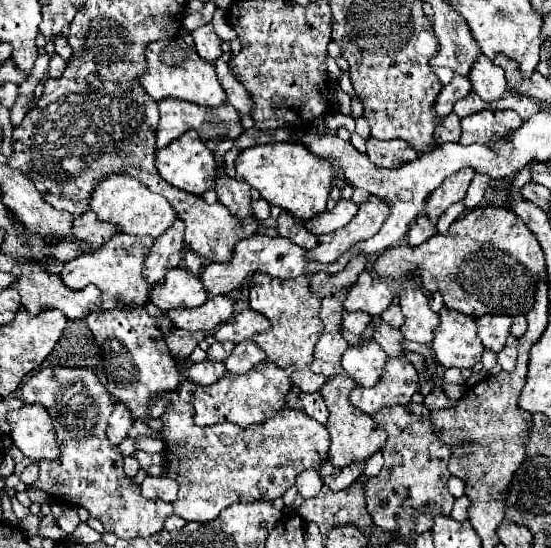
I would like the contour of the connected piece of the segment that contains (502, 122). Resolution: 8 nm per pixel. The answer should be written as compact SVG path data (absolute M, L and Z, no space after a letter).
M482 109L478 113L462 117L462 145L472 143L488 143L498 141L508 131L522 125L522 119L516 111L494 111L494 109Z

